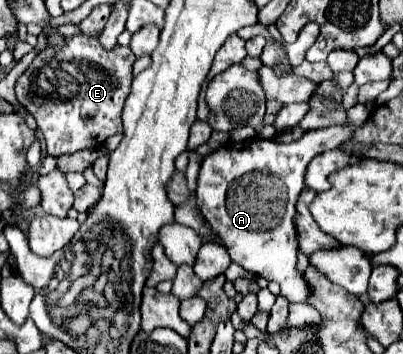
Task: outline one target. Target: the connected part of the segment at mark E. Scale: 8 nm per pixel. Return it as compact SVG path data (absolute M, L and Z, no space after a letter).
M77 35L65 39L65 49L45 47L27 71L17 79L19 103L37 117L37 127L45 137L47 155L59 157L81 149L101 147L111 135L123 131L121 111L133 81L135 55L129 47L105 49L99 39Z

